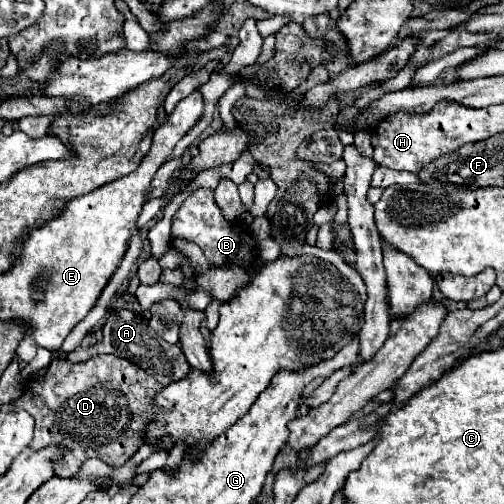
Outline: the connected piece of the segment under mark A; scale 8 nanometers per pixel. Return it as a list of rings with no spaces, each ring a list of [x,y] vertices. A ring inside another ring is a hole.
[[[118,294],[118,300],[114,300],[112,308],[108,308],[108,314],[106,314],[106,324],[102,328],[102,338],[94,344],[94,346],[88,346],[88,348],[76,348],[72,352],[66,354],[66,362],[82,362],[82,360],[88,360],[96,354],[116,354],[116,356],[122,356],[122,358],[128,358],[130,362],[138,364],[142,370],[146,370],[150,376],[154,376],[160,384],[168,386],[172,382],[178,382],[182,378],[186,378],[186,374],[192,370],[190,364],[186,362],[180,346],[176,344],[168,344],[164,342],[148,324],[148,320],[136,312],[134,308],[138,306],[136,302],[136,296],[132,294]]]

